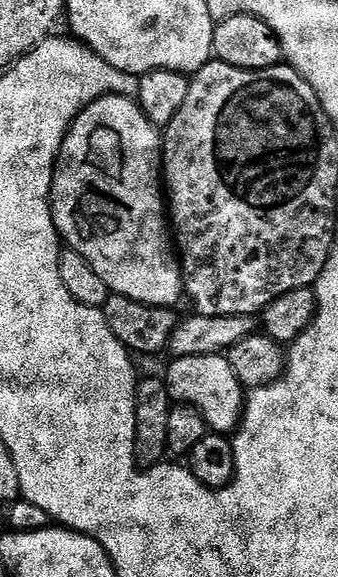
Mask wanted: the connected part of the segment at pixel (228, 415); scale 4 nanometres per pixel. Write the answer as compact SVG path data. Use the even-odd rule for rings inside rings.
M226 354L175 358L164 373L164 381L175 403L198 409L207 427L215 434L233 435L242 420L244 387Z

